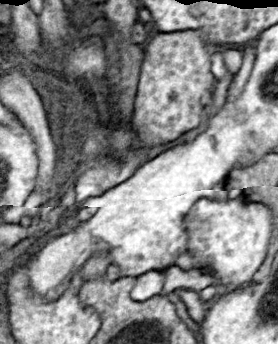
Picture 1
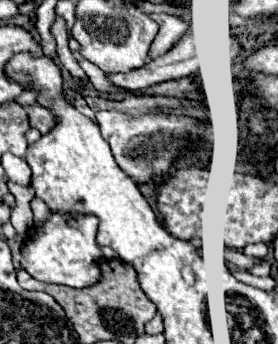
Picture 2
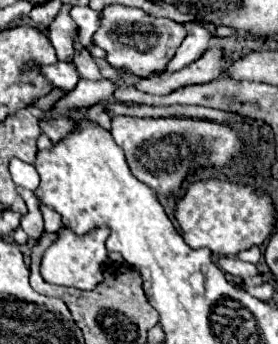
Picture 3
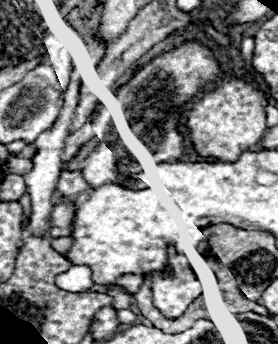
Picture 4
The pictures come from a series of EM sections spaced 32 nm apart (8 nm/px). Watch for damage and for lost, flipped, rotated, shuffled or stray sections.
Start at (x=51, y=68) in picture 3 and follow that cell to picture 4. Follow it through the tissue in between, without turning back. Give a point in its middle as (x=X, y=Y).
(x=14, y=186)

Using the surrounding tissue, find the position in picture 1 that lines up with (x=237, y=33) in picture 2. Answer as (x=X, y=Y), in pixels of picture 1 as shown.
(x=0, y=80)

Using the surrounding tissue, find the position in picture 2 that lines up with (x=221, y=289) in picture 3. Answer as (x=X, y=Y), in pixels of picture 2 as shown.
(x=228, y=282)

